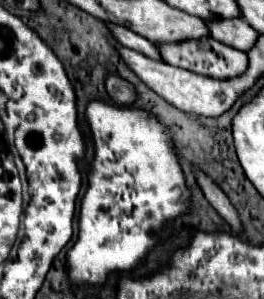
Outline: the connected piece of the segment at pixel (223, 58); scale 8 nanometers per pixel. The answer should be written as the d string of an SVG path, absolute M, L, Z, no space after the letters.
M214 38L186 40L184 44L162 44L158 50L168 64L208 78L228 80L244 74L248 68L246 52L238 52Z

